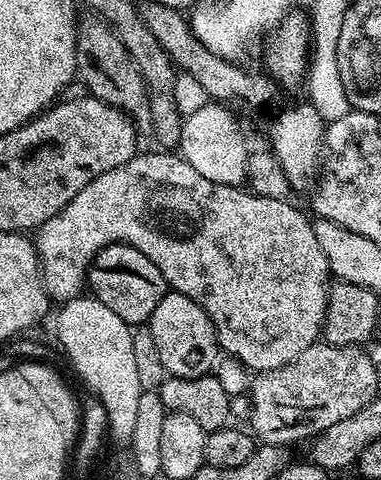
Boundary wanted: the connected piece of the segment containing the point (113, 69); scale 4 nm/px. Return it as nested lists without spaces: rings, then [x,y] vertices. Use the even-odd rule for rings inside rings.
[[[96,16],[82,17],[77,28],[77,74],[85,81],[85,86],[92,97],[103,100],[133,119],[142,135],[152,135],[151,104],[147,100],[147,84],[143,84],[143,76],[135,66],[127,48],[123,48],[123,40],[115,36],[115,32],[107,22]]]

